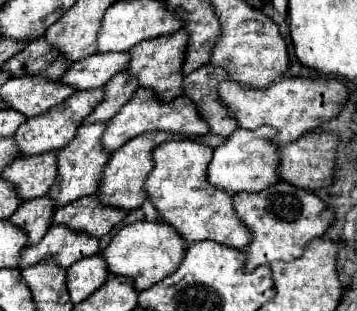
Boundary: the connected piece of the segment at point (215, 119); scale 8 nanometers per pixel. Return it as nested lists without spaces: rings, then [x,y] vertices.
[[[206,63],[200,69],[186,75],[182,81],[182,95],[194,103],[200,117],[208,123],[210,133],[220,137],[228,137],[228,133],[232,133],[238,127],[232,115],[228,115],[226,107],[220,103],[216,93],[218,83],[226,79],[224,75],[224,69]]]

